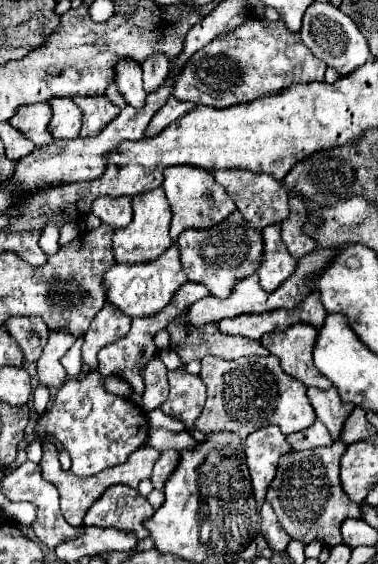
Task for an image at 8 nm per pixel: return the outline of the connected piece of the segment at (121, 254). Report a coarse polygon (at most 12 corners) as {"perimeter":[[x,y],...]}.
{"perimeter":[[163,188],[135,196],[113,234],[119,264],[143,264],[173,244]]}

